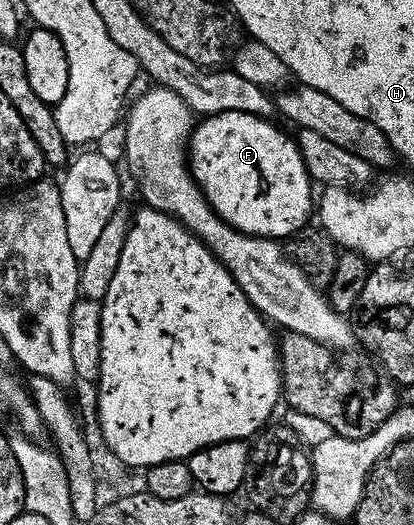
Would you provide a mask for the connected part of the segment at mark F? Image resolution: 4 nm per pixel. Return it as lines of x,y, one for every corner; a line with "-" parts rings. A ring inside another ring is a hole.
237,110
199,119
190,134
188,163
206,201
213,206
216,214
220,214
220,218
224,218
224,222
249,236
285,238
307,227
309,220
306,219
312,216
316,200
310,197
312,181
295,137
285,136
272,121
265,116
253,116

